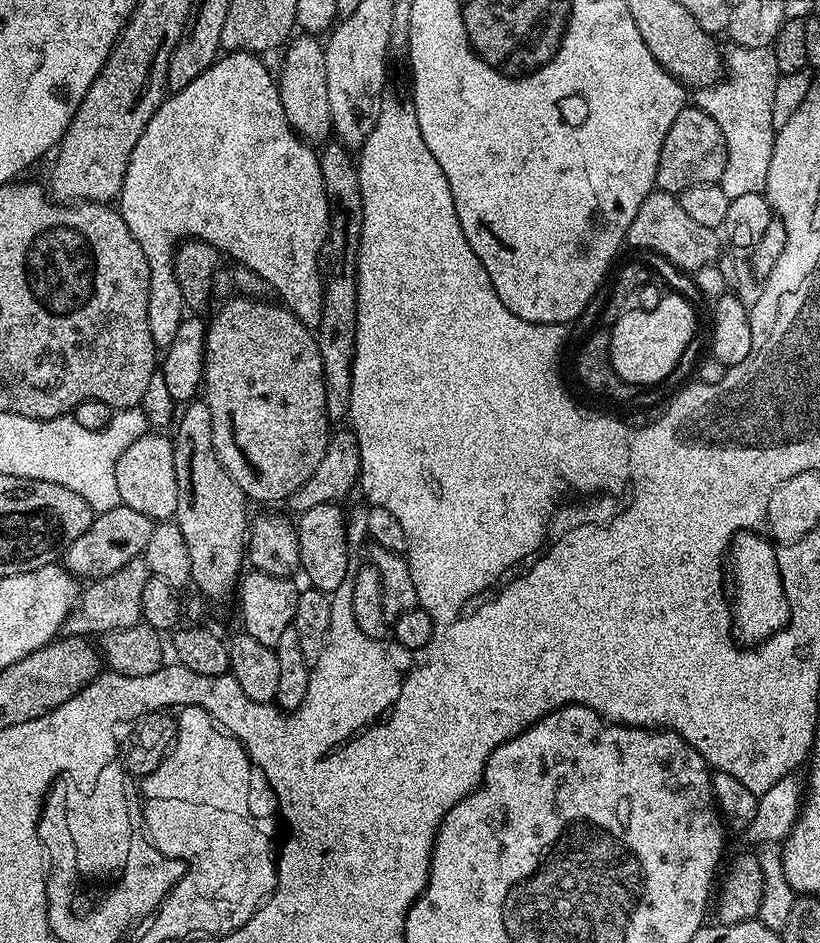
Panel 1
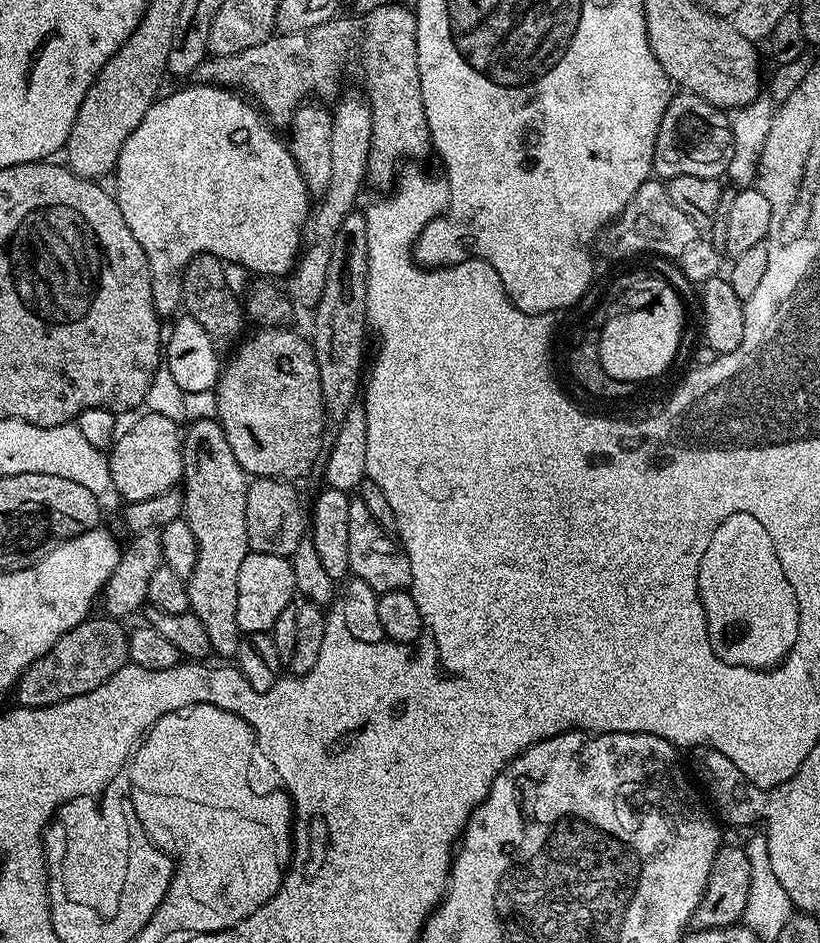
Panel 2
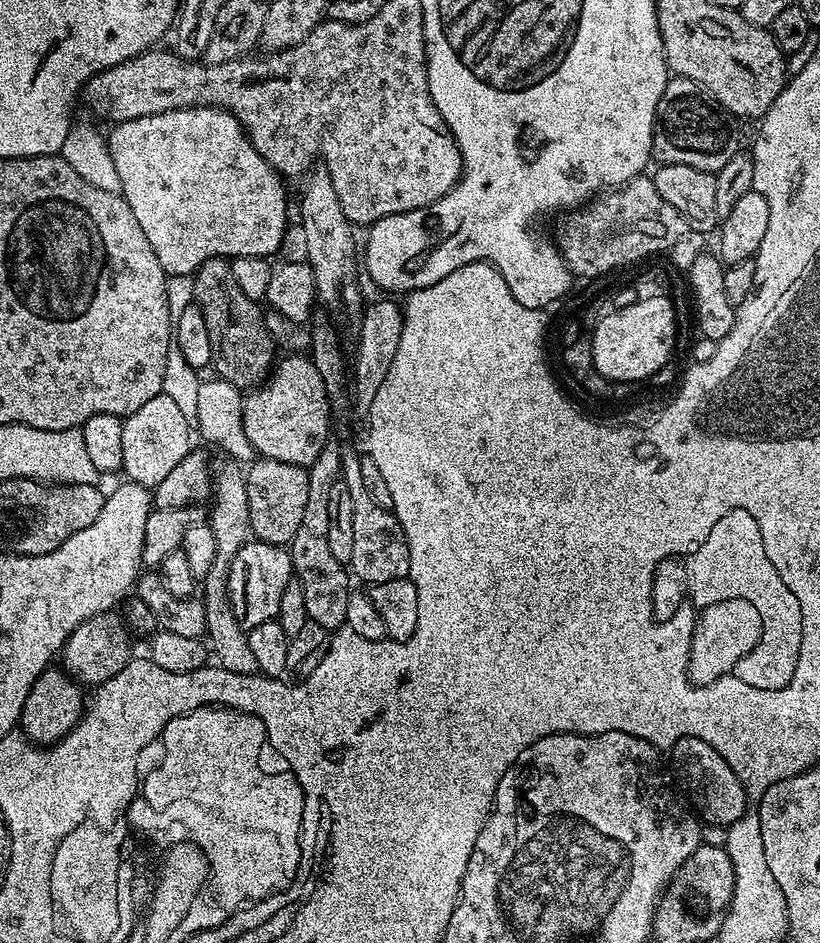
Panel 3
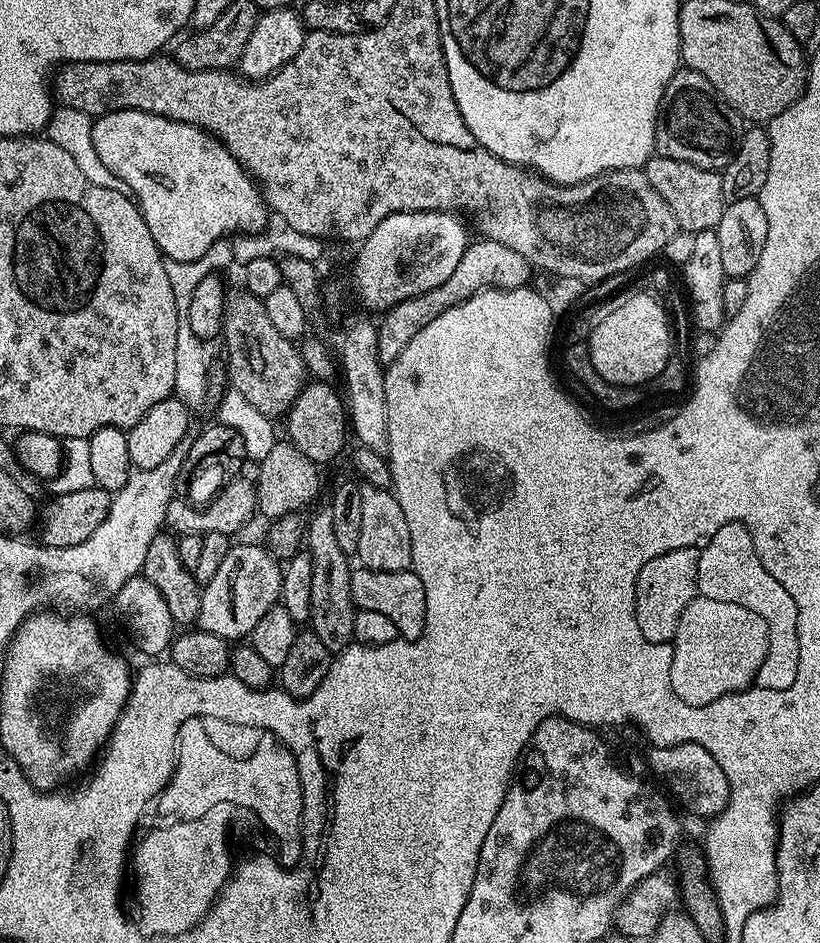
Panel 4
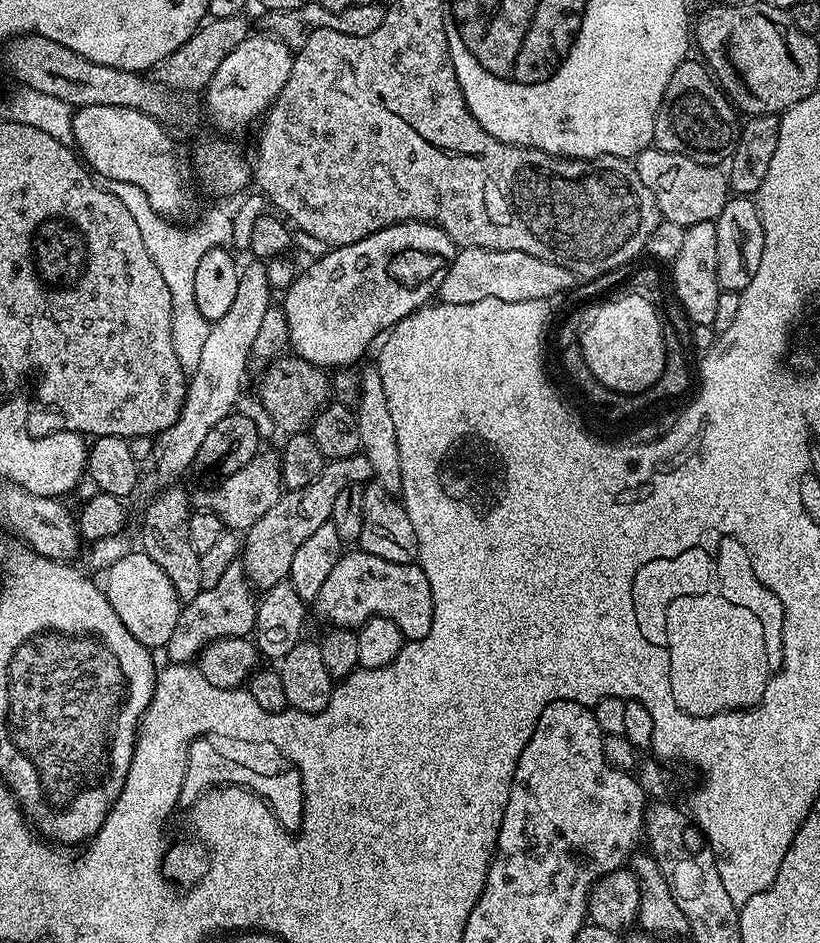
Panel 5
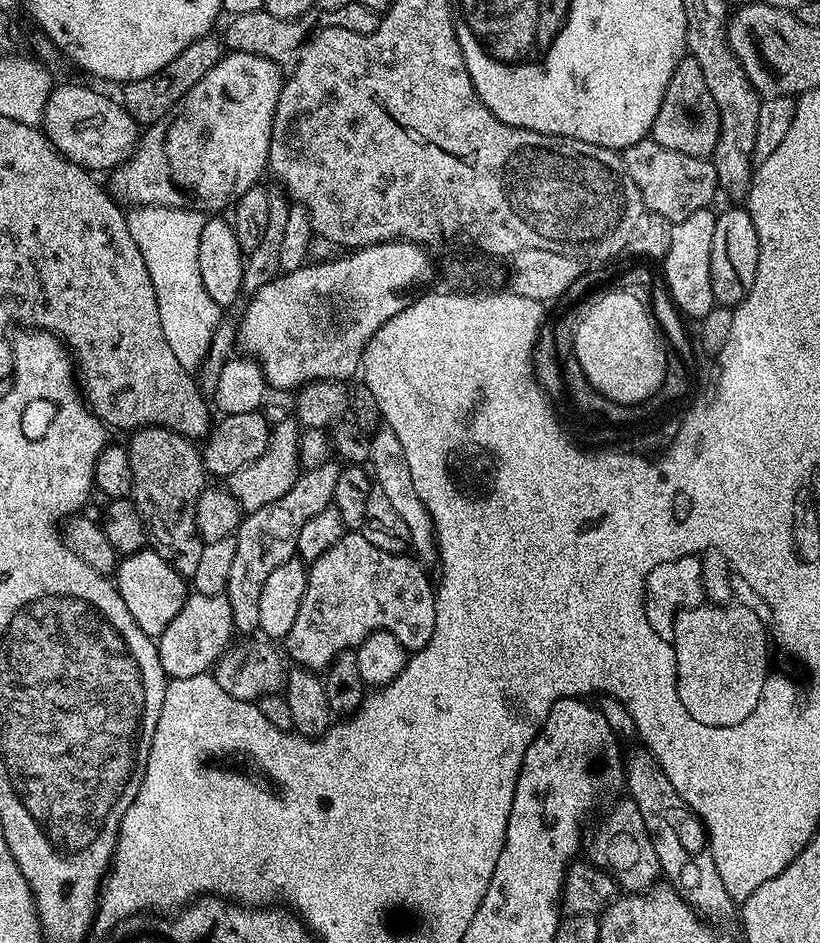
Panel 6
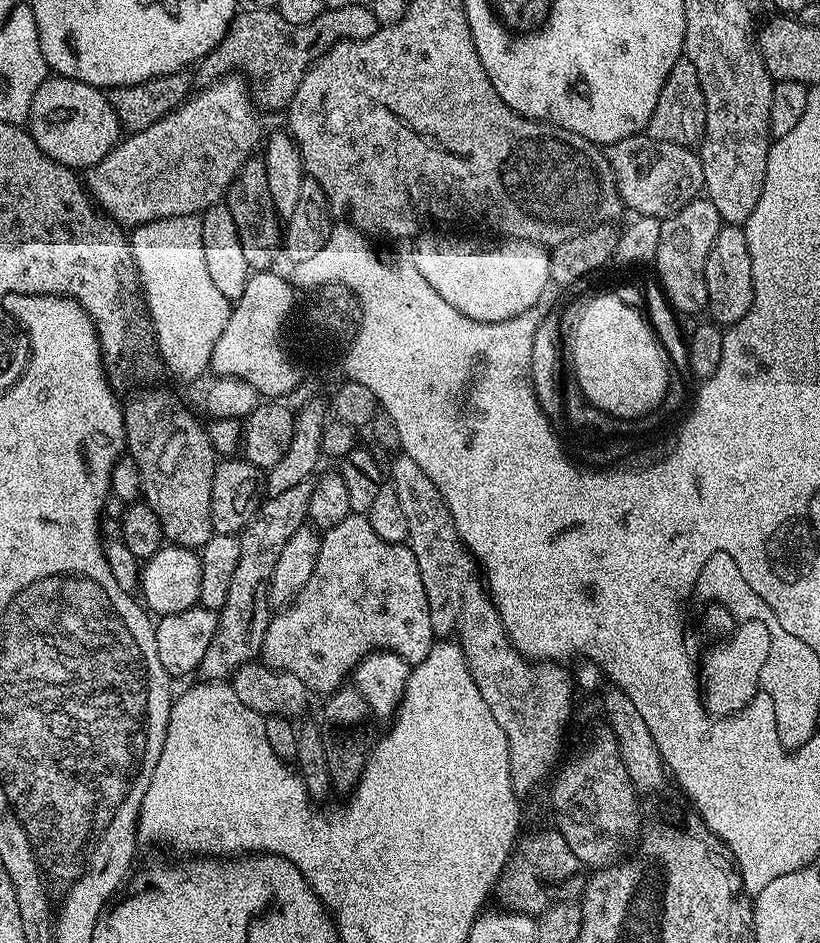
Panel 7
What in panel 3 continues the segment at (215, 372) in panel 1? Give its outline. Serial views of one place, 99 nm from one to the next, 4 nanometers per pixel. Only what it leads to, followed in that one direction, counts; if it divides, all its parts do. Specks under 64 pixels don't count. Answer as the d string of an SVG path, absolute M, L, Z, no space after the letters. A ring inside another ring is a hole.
M284 354L275 361L274 367L267 380L263 384L251 389L243 397L243 409L244 409L244 430L246 438L250 440L250 445L253 446L253 450L257 457L273 460L274 462L282 462L283 464L297 464L303 468L308 468L312 465L314 460L318 458L318 454L322 453L322 448L326 446L326 442L330 437L330 433L334 428L334 417L332 414L332 407L330 402L326 398L326 385L322 382L322 378L318 374L318 366L314 366L314 362L307 355L304 354Z

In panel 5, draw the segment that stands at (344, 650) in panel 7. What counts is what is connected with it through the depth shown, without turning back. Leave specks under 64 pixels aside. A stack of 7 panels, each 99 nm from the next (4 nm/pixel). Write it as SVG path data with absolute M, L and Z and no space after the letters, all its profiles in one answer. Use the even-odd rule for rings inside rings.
M348 550L341 555L326 582L322 582L314 608L322 619L329 620L329 625L337 629L359 629L375 616L390 618L390 622L402 630L405 641L426 638L434 618L430 582L419 563L386 562L386 558L378 558L363 550Z

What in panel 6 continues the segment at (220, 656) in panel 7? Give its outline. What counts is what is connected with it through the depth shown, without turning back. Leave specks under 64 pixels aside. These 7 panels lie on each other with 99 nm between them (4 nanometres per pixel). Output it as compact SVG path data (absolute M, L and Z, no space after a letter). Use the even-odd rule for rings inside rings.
M330 459L322 466L301 471L300 477L278 498L278 502L270 502L270 506L262 506L262 510L247 513L236 529L236 545L234 546L234 562L230 569L227 597L230 612L234 614L236 632L248 634L258 629L258 601L262 595L262 586L266 586L266 578L282 562L296 556L298 533L302 526L314 518L314 514L322 514L322 510L332 507L334 486L338 483L341 465Z

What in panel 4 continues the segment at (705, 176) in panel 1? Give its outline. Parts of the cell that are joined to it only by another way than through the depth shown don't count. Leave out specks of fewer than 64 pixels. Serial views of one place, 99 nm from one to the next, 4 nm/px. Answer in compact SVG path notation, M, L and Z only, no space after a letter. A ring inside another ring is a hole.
M681 67L671 78L662 94L660 112L656 115L656 152L666 158L678 158L682 162L690 162L699 168L723 170L732 160L741 140L741 121L729 108L726 101L716 93L714 86L706 82L701 72L693 68Z

